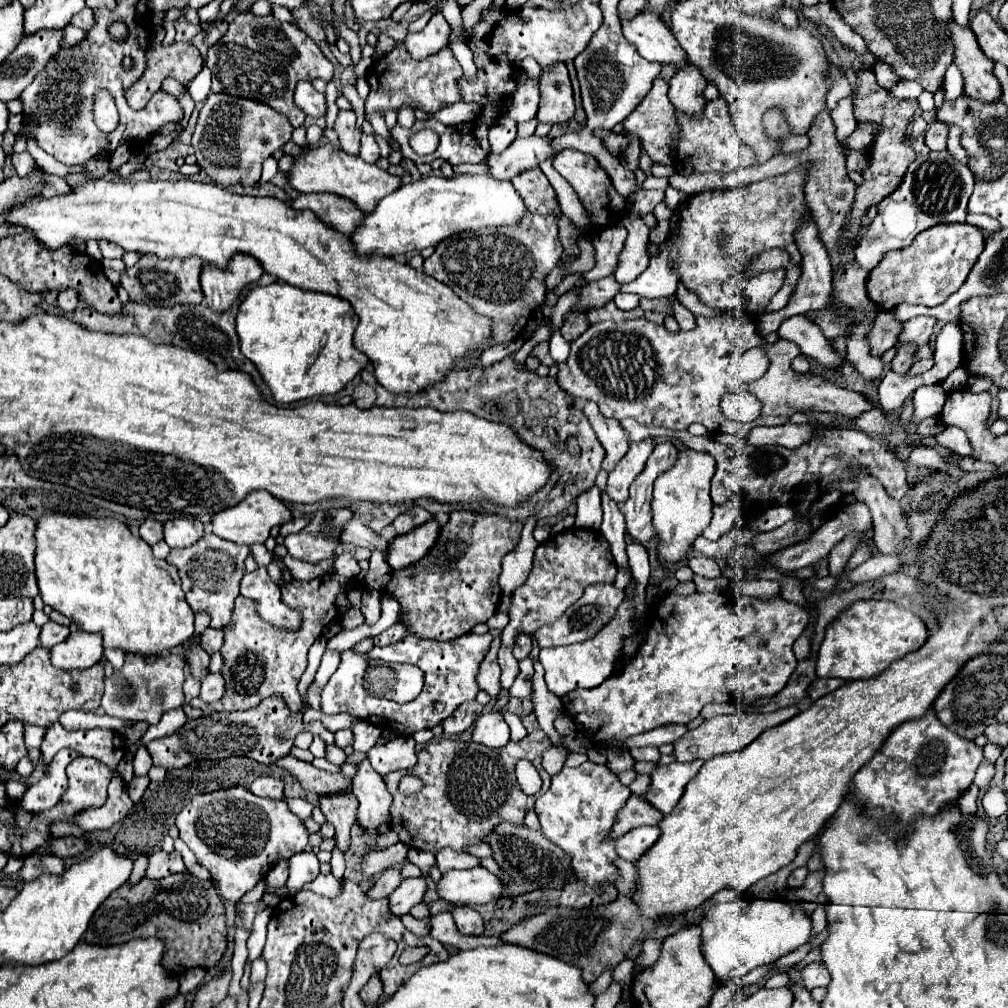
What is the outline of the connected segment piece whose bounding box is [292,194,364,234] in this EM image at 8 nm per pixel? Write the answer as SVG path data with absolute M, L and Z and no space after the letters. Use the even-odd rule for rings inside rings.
M300 194L292 206L296 210L312 210L322 222L344 234L352 234L364 218L364 212L336 194Z

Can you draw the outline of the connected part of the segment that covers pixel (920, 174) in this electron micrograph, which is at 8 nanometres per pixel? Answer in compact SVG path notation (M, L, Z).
M948 150L930 152L924 158L916 158L904 174L902 184L878 204L876 218L856 246L856 260L864 270L872 270L886 252L910 246L922 230L936 224L966 222L968 198L972 190L974 174L966 164L956 162Z

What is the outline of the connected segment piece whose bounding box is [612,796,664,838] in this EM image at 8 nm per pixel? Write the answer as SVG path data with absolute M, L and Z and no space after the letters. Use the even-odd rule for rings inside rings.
M632 796L632 800L626 802L624 810L620 810L618 818L616 818L616 826L612 826L612 836L618 838L622 834L626 834L628 830L642 826L642 824L658 824L664 816L652 808L648 802L644 802L640 796Z

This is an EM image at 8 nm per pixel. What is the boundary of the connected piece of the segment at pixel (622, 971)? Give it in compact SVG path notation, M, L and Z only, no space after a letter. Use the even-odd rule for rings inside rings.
M624 959L613 972L613 981L620 981L625 986L630 986L632 984L631 975L632 969L635 966L635 959Z

